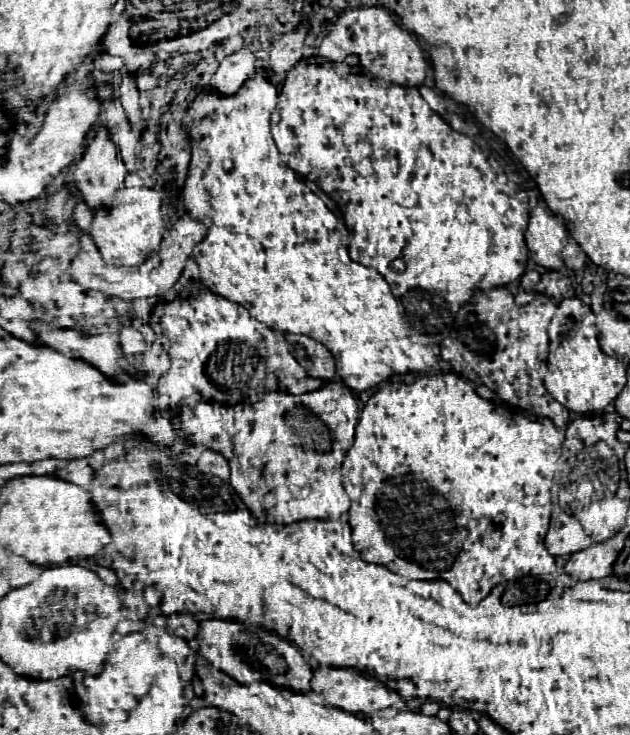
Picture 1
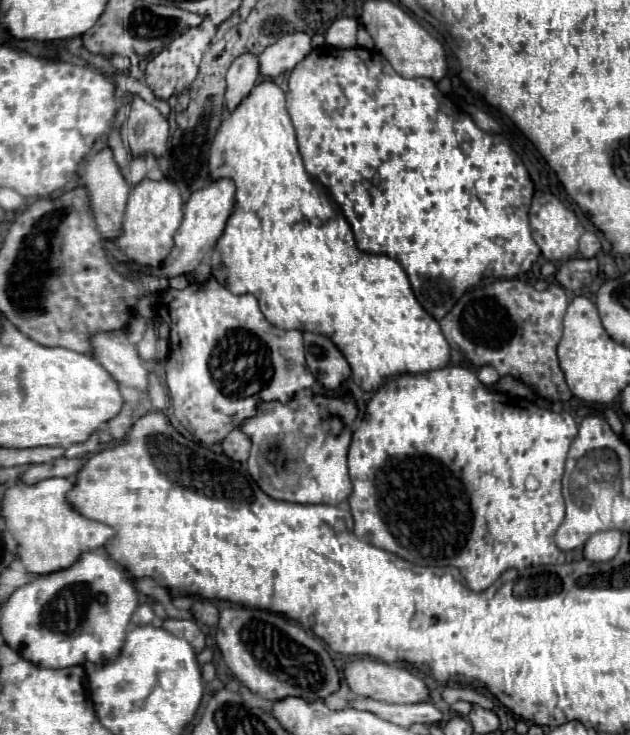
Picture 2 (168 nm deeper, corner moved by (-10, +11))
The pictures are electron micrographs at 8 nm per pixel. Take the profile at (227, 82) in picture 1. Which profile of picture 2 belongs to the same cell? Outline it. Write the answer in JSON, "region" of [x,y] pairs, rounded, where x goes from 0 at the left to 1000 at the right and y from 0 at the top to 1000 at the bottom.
{"region":[[[400,72],[381,75],[362,94],[362,121],[359,121],[359,146],[362,151],[375,148],[387,137],[410,110],[410,80]]]}

